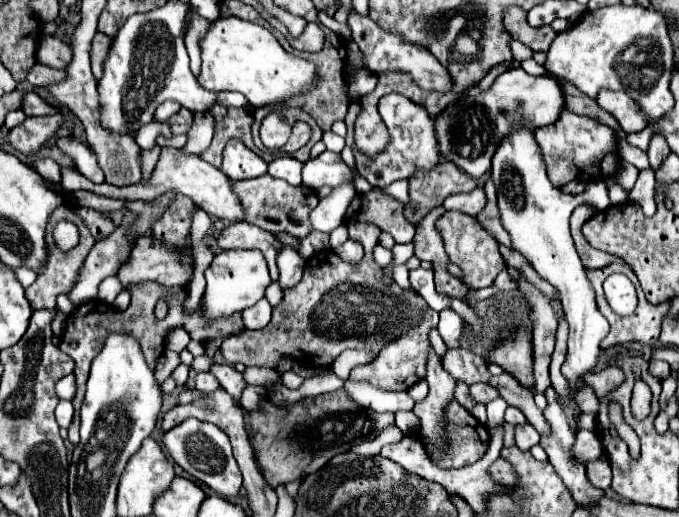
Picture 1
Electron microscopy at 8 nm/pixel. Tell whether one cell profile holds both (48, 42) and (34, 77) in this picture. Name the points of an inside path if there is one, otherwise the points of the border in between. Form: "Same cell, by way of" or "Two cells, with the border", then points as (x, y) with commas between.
Two cells, with the border (36, 62), (42, 63), (43, 65), (48, 65), (49, 67), (54, 67), (55, 69), (65, 71)

